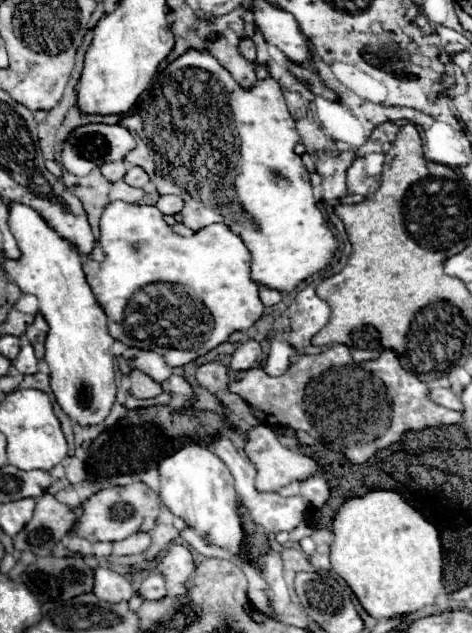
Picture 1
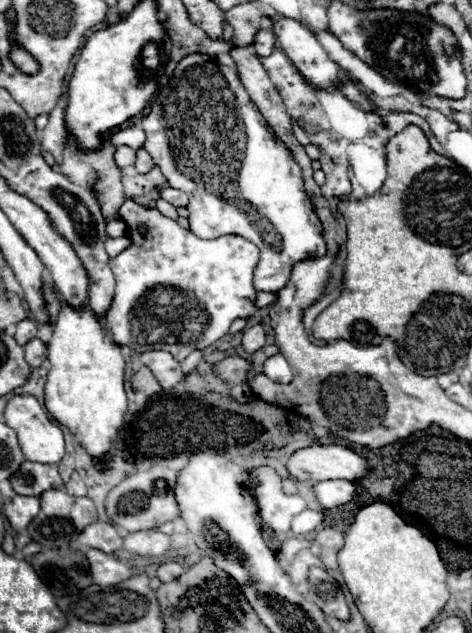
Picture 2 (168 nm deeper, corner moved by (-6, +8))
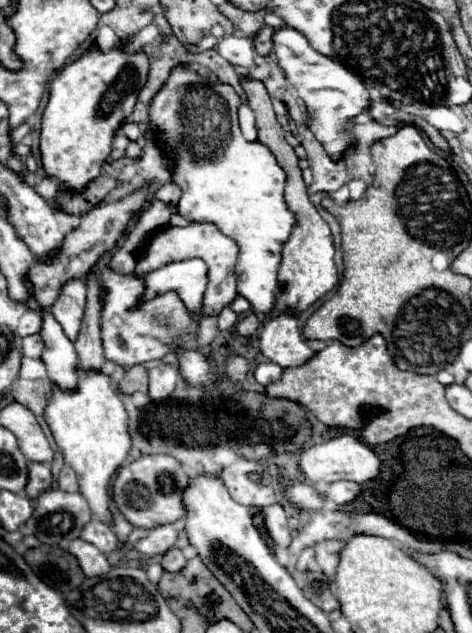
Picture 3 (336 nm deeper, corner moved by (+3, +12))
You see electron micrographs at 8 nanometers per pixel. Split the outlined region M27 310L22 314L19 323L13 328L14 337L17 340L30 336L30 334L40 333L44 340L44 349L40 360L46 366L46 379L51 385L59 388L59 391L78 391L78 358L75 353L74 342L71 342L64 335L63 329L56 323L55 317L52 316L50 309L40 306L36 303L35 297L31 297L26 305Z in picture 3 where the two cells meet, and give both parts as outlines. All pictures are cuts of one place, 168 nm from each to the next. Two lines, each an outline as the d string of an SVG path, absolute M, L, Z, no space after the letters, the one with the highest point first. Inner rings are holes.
M31 297L27 309L40 310L43 315L40 335L44 340L44 349L40 360L46 366L46 379L59 391L78 391L78 358L74 342L64 335L63 329L56 323L50 309L36 303Z
M27 309L22 315L19 323L13 328L14 337L17 340L24 338L24 336L30 336L30 334L38 334L42 330L42 311Z

